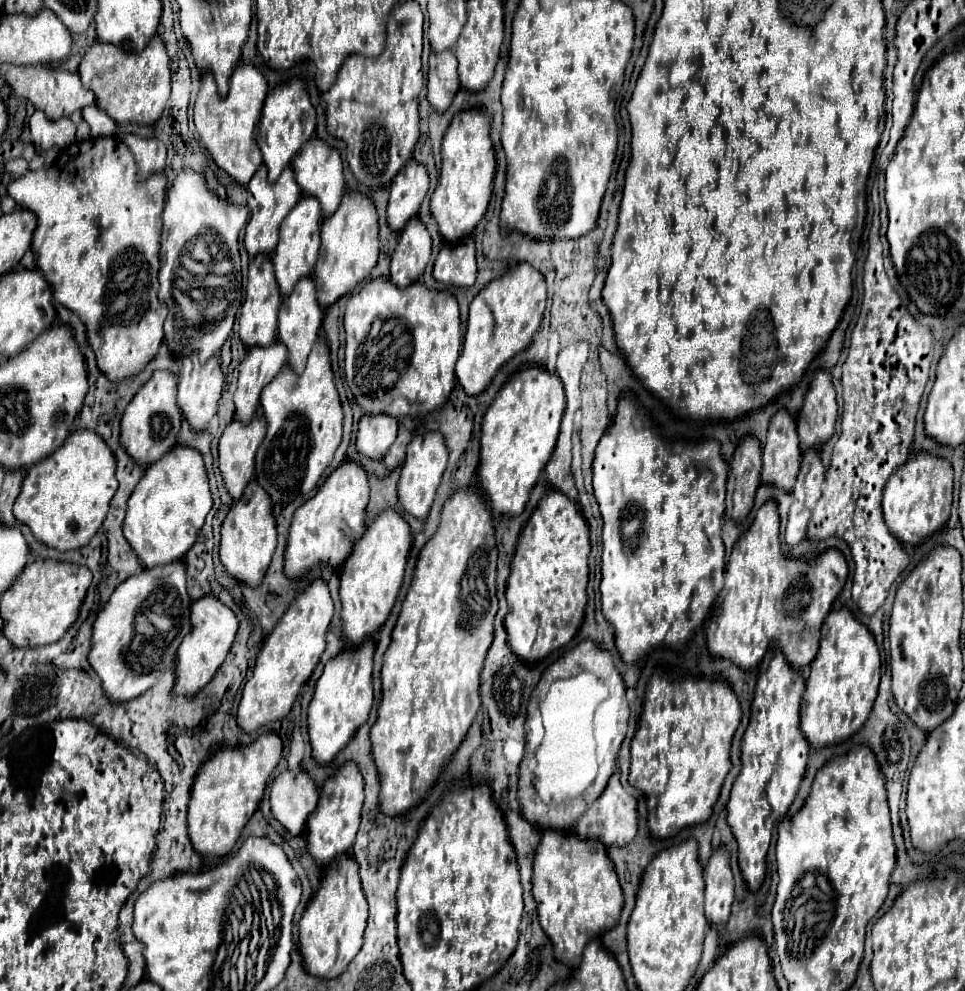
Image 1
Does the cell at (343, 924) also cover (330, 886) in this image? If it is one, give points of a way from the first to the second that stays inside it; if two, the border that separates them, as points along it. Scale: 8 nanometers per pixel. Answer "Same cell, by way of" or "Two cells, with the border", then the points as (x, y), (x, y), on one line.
Same cell, by way of (338, 925)

